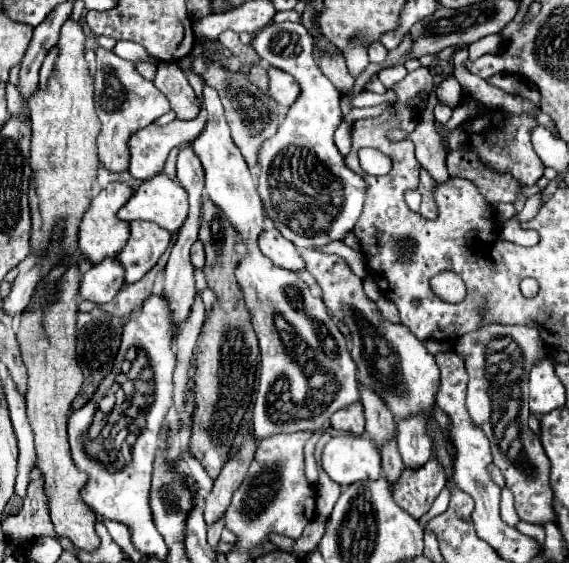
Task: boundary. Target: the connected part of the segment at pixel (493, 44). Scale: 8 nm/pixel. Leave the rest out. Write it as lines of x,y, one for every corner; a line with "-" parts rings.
492,34
492,36
486,36
486,38
480,38
478,42
470,44
470,60
476,60
478,56
482,54
488,54
488,52
498,52
500,50
500,34

